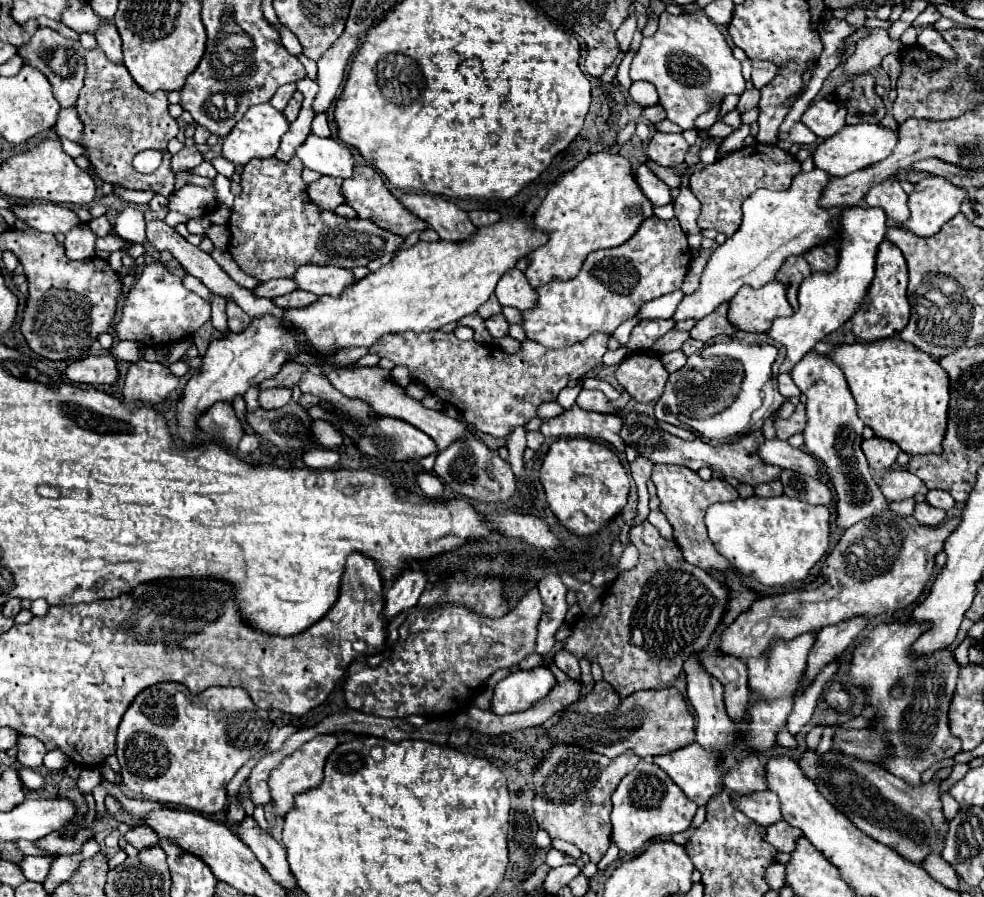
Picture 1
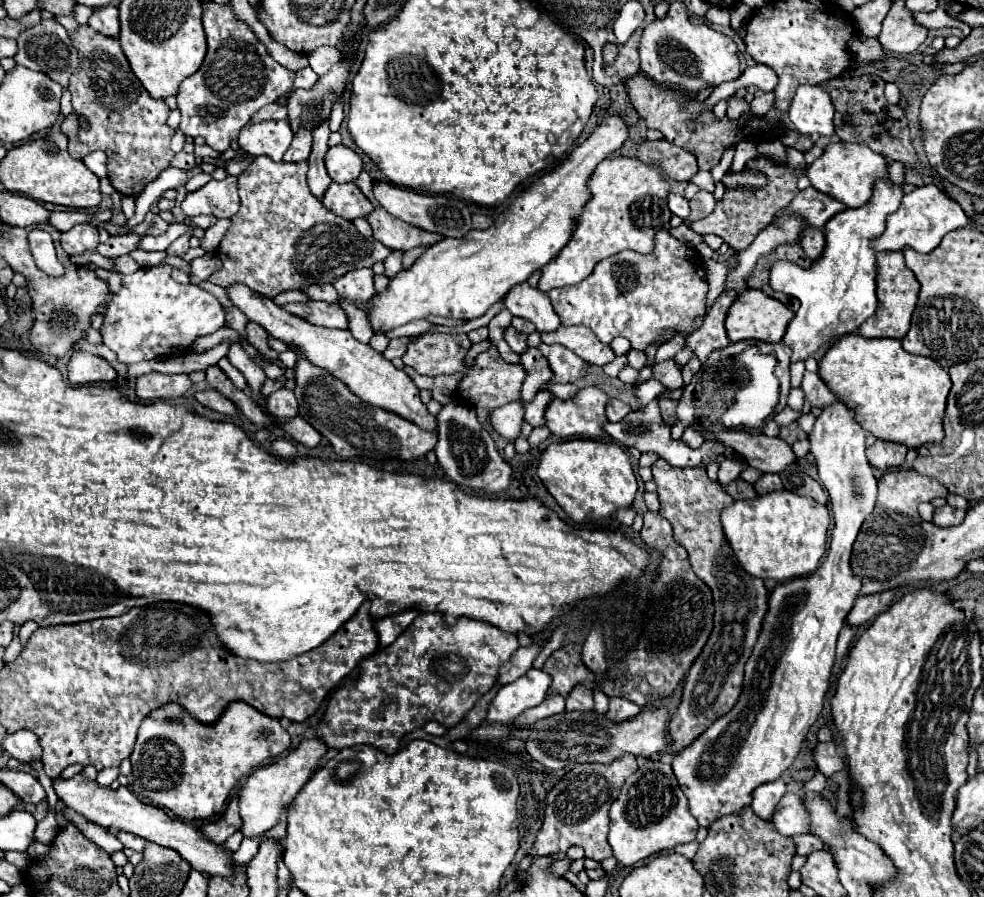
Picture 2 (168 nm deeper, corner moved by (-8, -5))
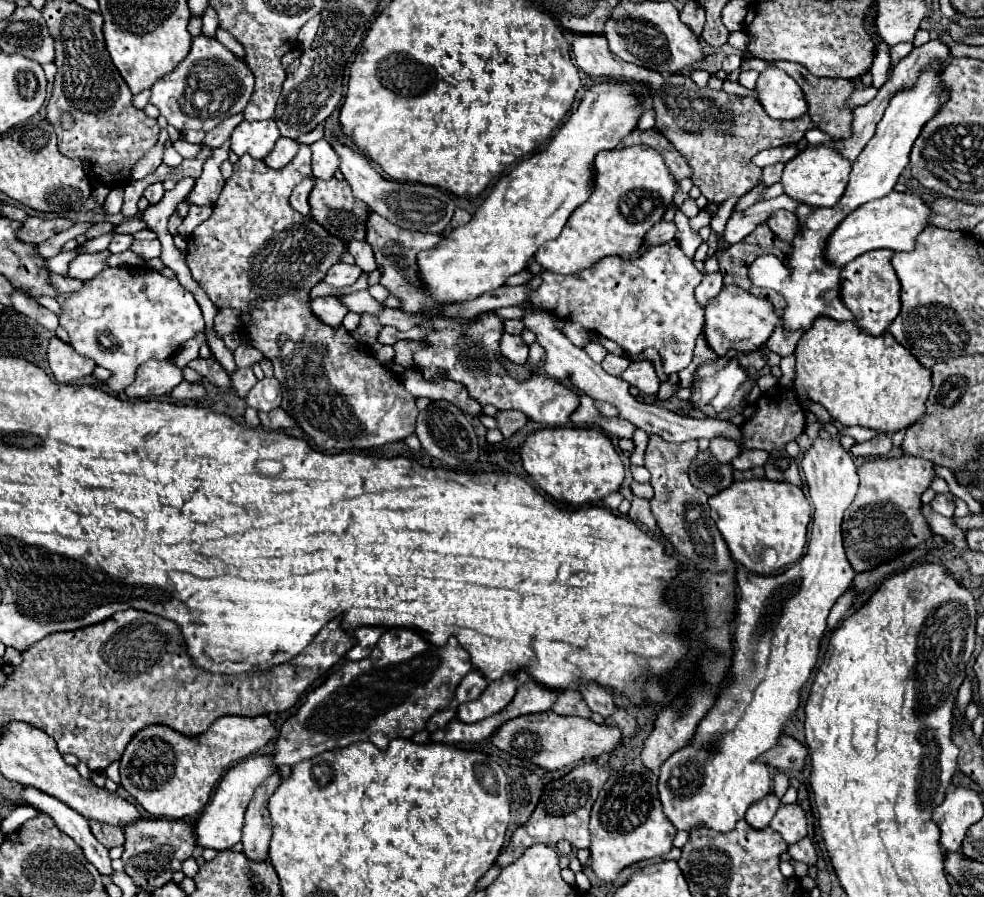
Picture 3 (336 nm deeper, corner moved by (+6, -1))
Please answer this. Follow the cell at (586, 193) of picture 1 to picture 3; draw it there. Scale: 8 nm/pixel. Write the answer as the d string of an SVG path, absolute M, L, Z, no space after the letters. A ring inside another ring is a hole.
M642 145L602 151L596 155L596 181L590 199L570 215L568 231L562 231L560 237L554 241L546 241L540 247L540 251L534 255L534 259L544 269L550 269L554 273L578 273L582 269L592 267L602 257L622 255L622 253L632 255L640 249L646 231L662 219L662 215L666 213L666 209L674 199L676 189L678 189L678 181L674 179L674 175L664 163L664 157L658 151Z

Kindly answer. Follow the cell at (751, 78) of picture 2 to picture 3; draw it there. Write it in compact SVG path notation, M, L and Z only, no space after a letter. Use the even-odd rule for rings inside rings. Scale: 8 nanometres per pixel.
M764 69L754 91L758 93L758 103L772 119L798 119L806 113L802 89L782 69Z

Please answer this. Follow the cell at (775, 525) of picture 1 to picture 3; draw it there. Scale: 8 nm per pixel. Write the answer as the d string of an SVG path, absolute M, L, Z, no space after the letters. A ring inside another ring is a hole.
M744 479L708 499L712 519L722 533L732 557L758 575L772 575L802 559L810 503L802 489L786 481Z

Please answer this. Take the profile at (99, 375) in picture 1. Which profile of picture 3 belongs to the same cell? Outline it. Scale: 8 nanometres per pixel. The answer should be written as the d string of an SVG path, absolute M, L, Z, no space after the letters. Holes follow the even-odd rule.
M54 337L48 347L48 361L50 369L58 383L72 383L76 379L82 379L94 371L94 361L88 357L76 353L68 343Z

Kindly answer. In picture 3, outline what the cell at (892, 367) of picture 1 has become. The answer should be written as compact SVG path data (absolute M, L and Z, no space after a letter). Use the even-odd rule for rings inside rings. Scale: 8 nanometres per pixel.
M818 317L816 323L796 343L796 381L794 387L810 401L820 403L836 421L846 427L860 425L876 431L896 433L910 427L914 419L920 419L926 411L926 399L930 393L930 371L924 369L896 339L886 331L884 335L868 335L852 321L834 321Z

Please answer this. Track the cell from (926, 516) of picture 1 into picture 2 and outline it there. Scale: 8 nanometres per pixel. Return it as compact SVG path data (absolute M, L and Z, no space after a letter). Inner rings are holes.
M944 505L944 507L940 507L940 509L934 511L932 523L938 525L938 527L952 527L952 525L958 525L964 519L964 515L966 515L966 511L952 509L950 505Z

